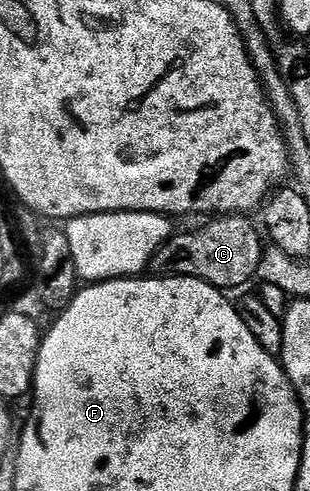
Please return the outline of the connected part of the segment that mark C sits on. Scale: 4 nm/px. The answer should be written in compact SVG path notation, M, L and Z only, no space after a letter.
M221 215L198 233L174 236L172 272L179 277L194 277L211 283L219 290L241 289L249 280L253 281L259 265L266 255L267 246L261 238L262 226L253 222L249 215Z

